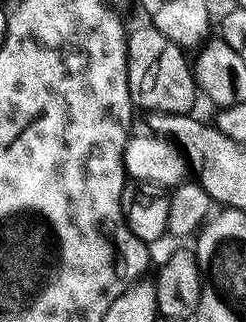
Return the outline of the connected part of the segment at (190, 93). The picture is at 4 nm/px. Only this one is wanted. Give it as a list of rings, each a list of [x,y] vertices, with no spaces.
[[[145,26],[128,36],[128,89],[132,103],[137,109],[145,108],[145,113],[165,116],[182,116],[193,111],[196,96],[198,100],[198,89],[193,65],[189,57],[187,60],[184,56],[187,56],[185,49],[166,38],[166,34],[162,34],[157,28]]]

